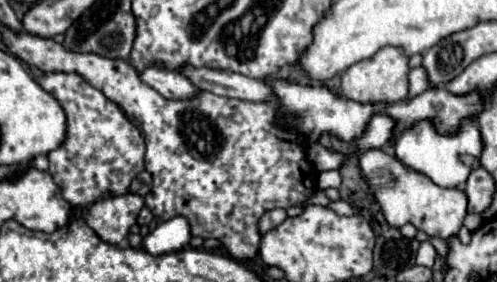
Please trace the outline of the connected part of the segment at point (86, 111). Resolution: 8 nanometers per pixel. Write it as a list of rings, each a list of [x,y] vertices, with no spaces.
[[[44,74],[40,86],[52,94],[66,112],[68,134],[60,148],[48,154],[50,174],[60,194],[72,206],[90,206],[104,196],[126,194],[130,182],[144,170],[144,136],[118,104],[90,86],[78,74]]]

